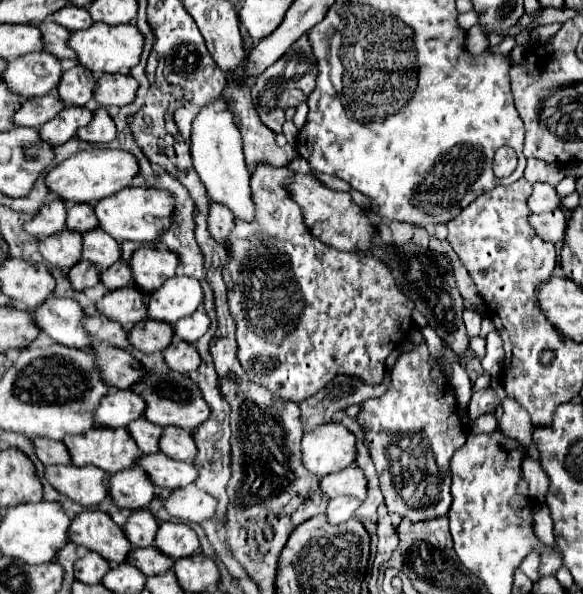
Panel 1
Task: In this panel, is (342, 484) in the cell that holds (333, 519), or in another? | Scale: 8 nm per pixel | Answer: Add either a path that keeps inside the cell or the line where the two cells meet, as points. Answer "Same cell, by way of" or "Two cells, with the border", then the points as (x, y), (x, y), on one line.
Two cells, with the border (328, 500), (335, 499), (339, 496), (352, 496), (353, 498), (359, 499), (363, 502)

